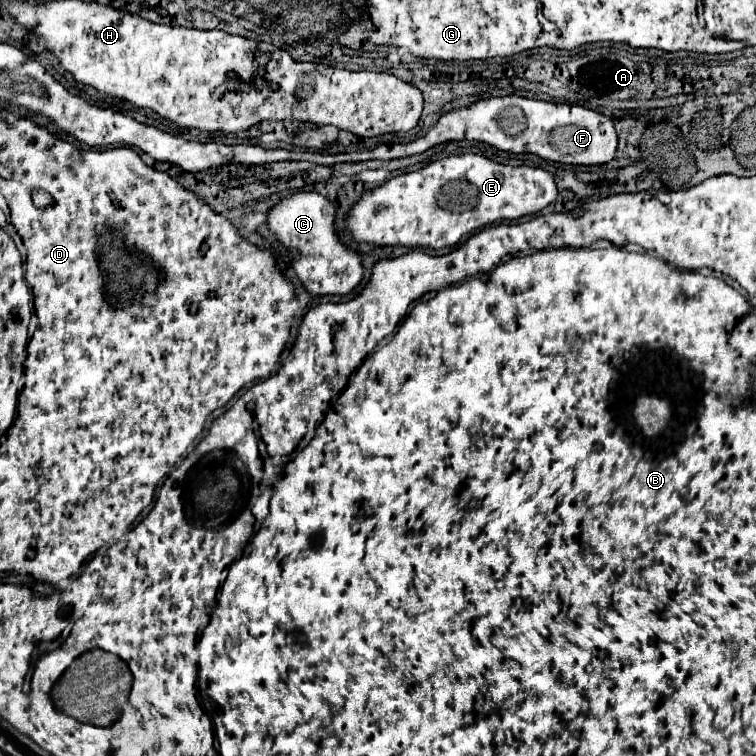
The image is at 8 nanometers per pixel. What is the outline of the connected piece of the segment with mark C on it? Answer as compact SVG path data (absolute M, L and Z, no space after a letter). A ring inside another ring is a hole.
M297 192L269 210L267 226L277 234L283 246L299 254L293 270L311 294L347 294L363 280L363 258L357 250L347 248L335 230L337 210L325 196L317 192Z

